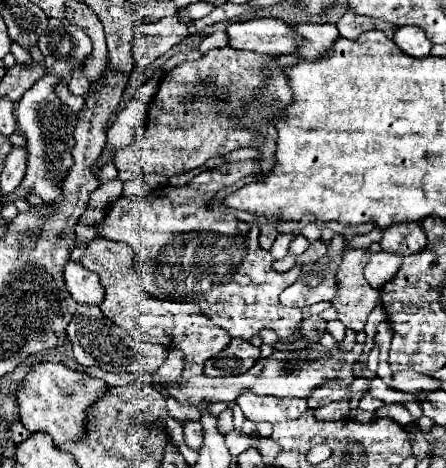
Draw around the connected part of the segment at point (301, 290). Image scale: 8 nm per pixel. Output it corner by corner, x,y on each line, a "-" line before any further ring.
319,262
303,266
299,280
281,292
281,304
305,308
327,302
335,296
335,268
321,268

